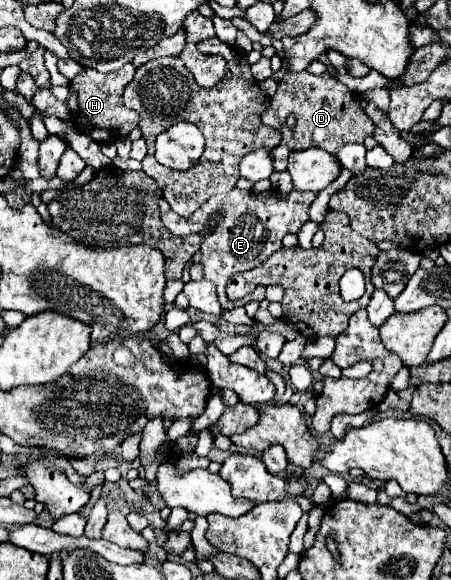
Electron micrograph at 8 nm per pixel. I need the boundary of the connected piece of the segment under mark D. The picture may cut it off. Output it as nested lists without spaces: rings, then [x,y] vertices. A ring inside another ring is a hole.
[[[308,72],[284,74],[284,78],[278,82],[276,94],[272,96],[272,104],[262,114],[262,124],[282,132],[282,142],[272,150],[274,170],[278,172],[286,170],[288,156],[294,150],[306,150],[310,146],[316,146],[336,154],[338,148],[342,148],[342,144],[364,142],[364,138],[374,136],[374,122],[366,116],[358,94],[348,90],[328,72],[320,76]],[[288,114],[296,116],[294,128],[286,126]]]

